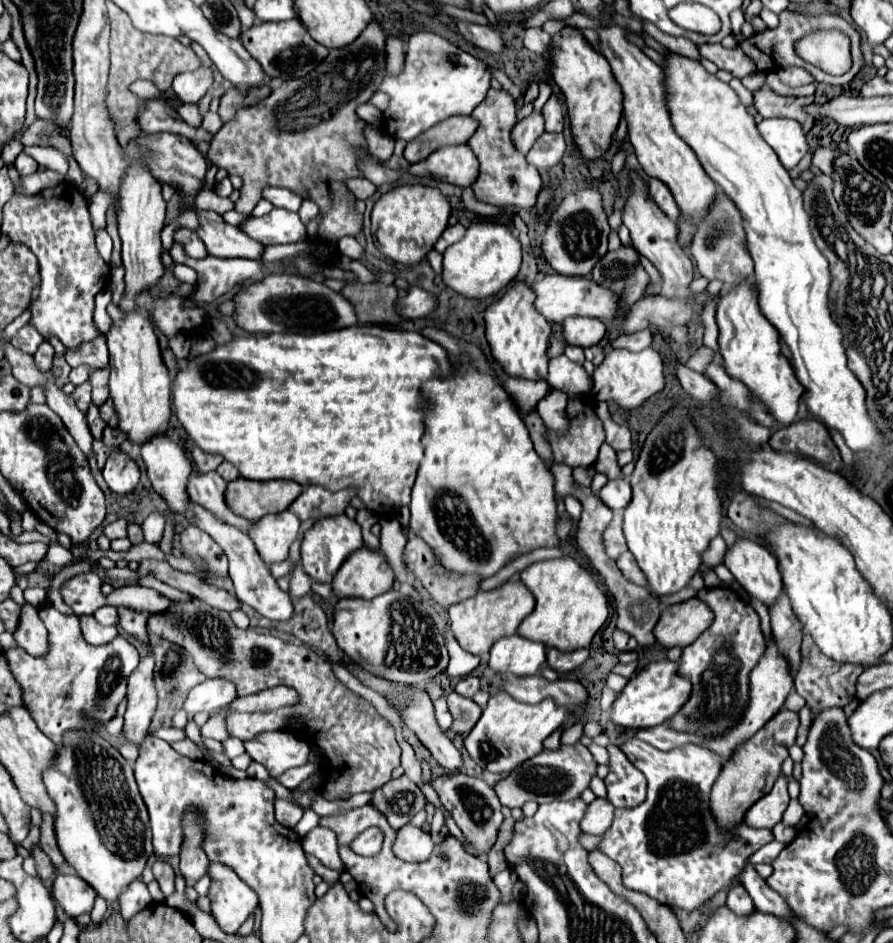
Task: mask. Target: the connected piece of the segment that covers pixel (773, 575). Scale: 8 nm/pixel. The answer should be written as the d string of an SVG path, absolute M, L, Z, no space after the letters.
M737 538L735 544L727 548L723 564L751 596L767 606L783 590L777 558L757 540Z

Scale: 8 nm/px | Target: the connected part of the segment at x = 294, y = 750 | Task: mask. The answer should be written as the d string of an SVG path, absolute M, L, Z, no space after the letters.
M289 730L261 732L245 742L245 750L253 760L263 764L273 778L279 778L289 768L303 766L311 752L307 742Z

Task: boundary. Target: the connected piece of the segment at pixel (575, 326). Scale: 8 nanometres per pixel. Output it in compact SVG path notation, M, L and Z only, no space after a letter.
M581 316L563 320L563 338L571 346L581 346L581 348L595 346L603 338L603 334L605 334L605 324L599 320Z

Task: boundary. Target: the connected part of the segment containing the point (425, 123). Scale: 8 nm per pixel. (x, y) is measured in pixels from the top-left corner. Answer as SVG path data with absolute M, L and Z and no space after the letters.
M433 32L413 34L409 38L403 72L395 78L387 76L379 88L391 98L385 110L387 132L393 138L409 142L449 116L469 116L491 88L491 70L483 60L477 60Z

